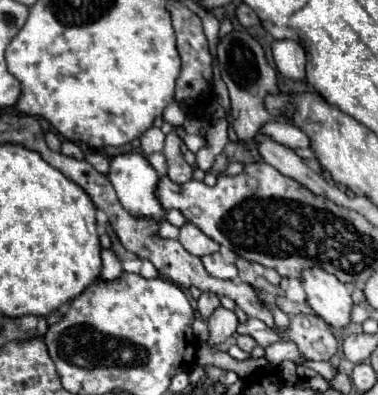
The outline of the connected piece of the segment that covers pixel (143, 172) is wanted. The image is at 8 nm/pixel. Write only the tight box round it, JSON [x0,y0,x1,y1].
[108,152,164,218]

